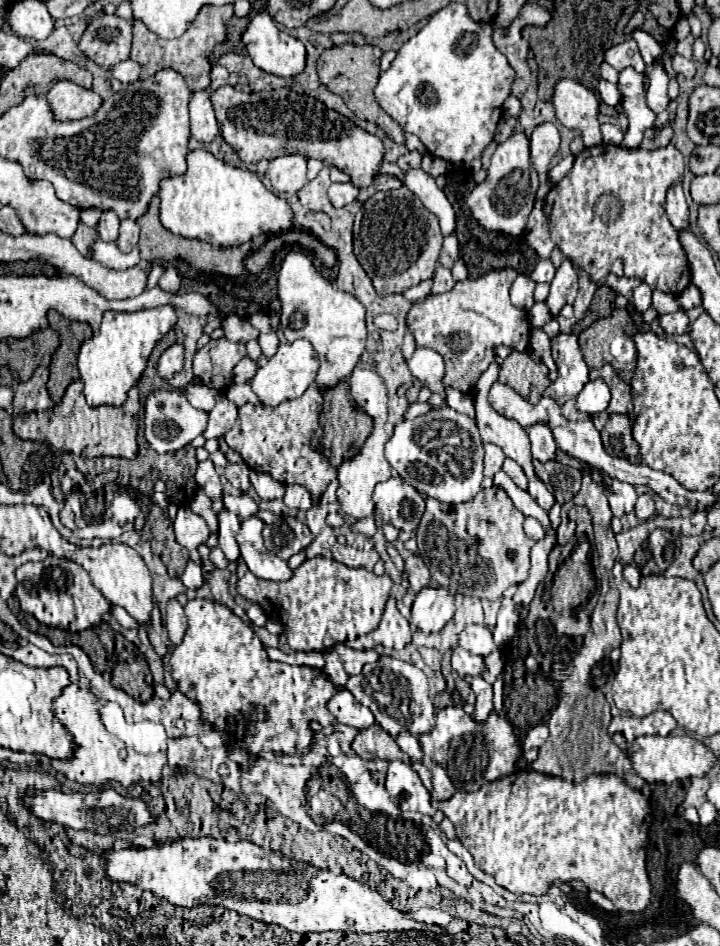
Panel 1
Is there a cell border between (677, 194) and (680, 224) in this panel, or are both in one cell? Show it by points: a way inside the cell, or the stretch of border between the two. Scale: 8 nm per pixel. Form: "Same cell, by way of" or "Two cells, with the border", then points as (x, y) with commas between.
Same cell, by way of (680, 209)

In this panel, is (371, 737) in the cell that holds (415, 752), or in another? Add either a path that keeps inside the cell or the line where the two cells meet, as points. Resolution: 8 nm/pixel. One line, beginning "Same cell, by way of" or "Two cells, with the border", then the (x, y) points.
Two cells, with the border (395, 737), (398, 746), (400, 746), (400, 748), (406, 754), (408, 754), (408, 756), (410, 756), (411, 762)

